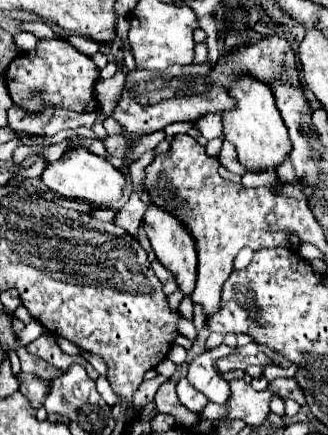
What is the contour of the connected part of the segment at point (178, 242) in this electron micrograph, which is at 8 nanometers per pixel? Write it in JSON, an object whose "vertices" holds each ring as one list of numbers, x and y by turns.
{"vertices":[[149,202,149,210,145,212,145,218,143,218,143,228,151,240,157,260,163,262,163,266,167,266,167,270,175,274,177,284,185,292,185,296,191,294,197,278,197,254,195,254,195,240,191,238,191,234,187,234,183,222,177,222,173,214,167,214,167,210,159,210,159,206]]}

